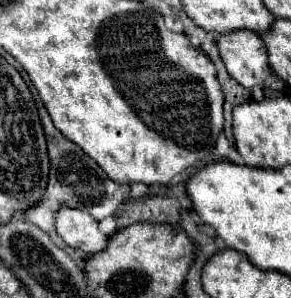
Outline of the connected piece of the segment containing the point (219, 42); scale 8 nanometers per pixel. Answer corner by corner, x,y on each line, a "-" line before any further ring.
230,31
216,33
216,47
220,57
232,75
242,87
254,89
262,87
264,79
272,75
266,61
266,47
254,31

